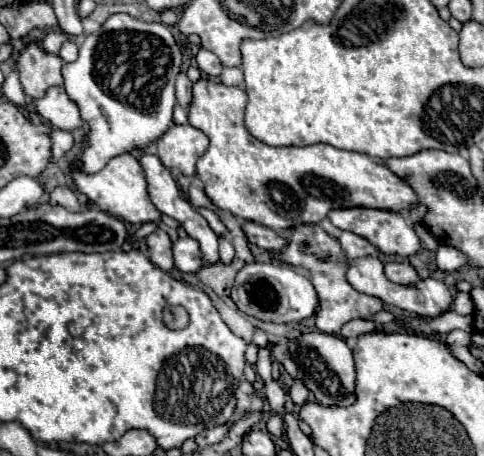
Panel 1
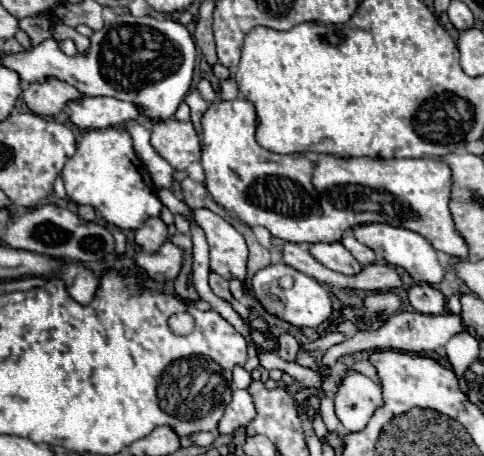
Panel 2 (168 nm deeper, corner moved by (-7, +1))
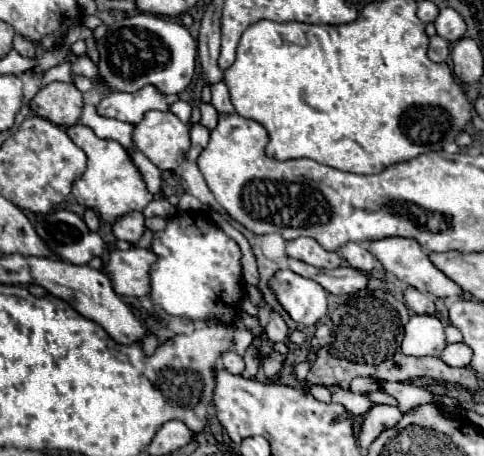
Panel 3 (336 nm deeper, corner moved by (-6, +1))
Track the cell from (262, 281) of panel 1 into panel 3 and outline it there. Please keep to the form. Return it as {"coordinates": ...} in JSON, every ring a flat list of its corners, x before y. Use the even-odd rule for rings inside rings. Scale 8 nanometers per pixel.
{"coordinates":[[279,269,269,285,293,321,309,327,327,315,327,291,319,283,289,269]]}

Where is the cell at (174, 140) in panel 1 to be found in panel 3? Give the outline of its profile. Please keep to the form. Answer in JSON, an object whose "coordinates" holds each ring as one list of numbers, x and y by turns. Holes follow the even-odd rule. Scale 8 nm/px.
{"coordinates":[[149,111,141,123,135,125,133,131,133,139,137,149,151,161,155,163,159,169,163,171,175,171,183,161,185,155,191,147,191,139,189,139,189,127,185,123,181,123,171,111]]}

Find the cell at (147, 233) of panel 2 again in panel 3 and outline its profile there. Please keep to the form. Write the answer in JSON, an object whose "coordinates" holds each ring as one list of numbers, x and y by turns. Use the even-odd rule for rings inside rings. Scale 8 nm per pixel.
{"coordinates":[[133,211,131,215,125,215,123,219,117,219,113,223,113,233,117,239,137,243,145,233,145,217,143,213]]}

